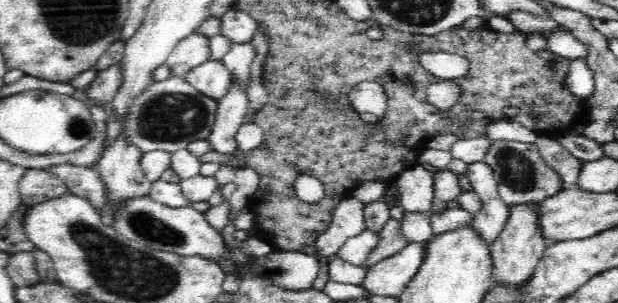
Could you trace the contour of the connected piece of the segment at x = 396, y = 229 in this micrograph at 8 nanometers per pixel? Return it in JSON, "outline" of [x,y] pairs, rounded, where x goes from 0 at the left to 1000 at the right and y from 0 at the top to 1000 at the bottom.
{"outline":[[[631,719],[625,743],[621,743],[618,762],[613,769],[615,789],[610,812],[599,828],[595,842],[595,861],[589,884],[600,884],[607,868],[625,855],[650,828],[657,809],[660,809],[660,785],[650,772],[647,759],[647,726]]]}

